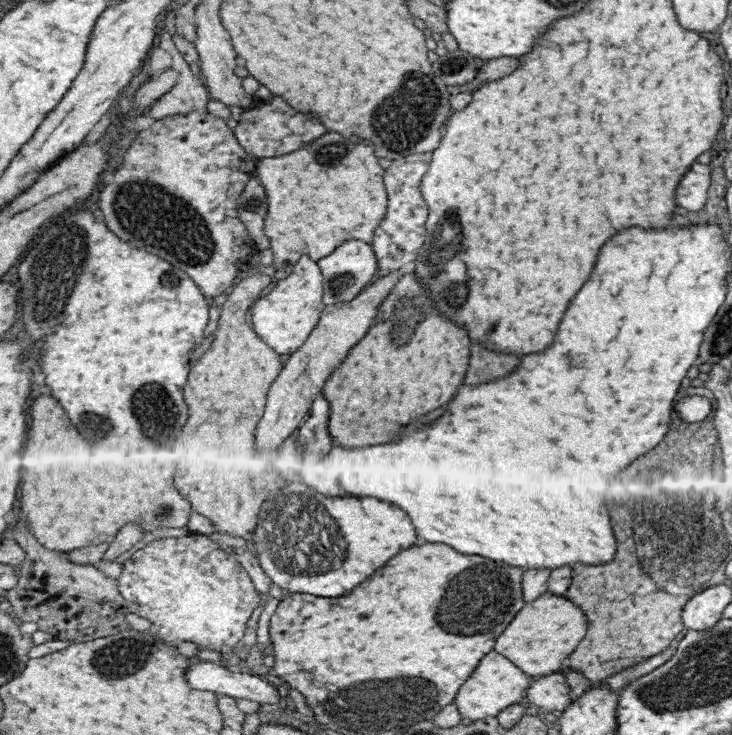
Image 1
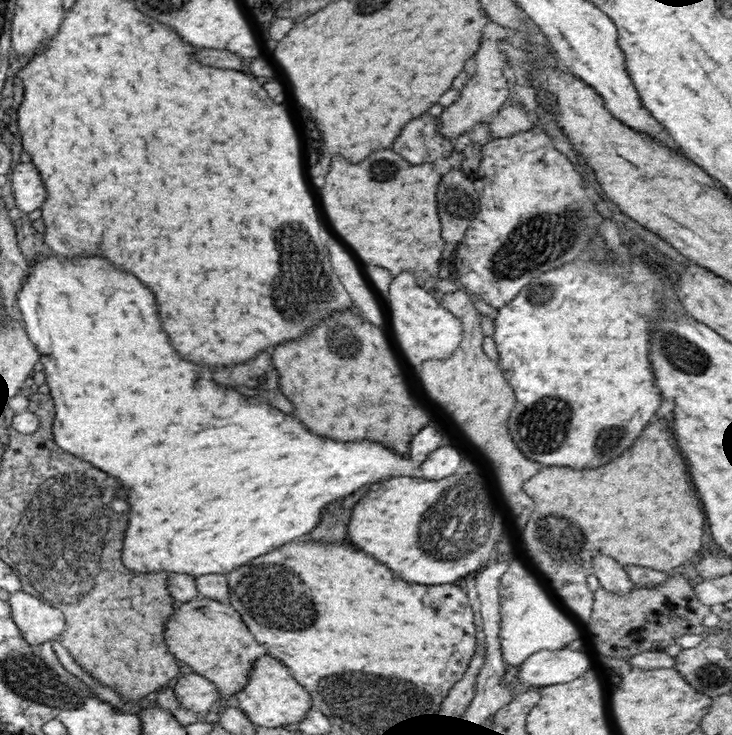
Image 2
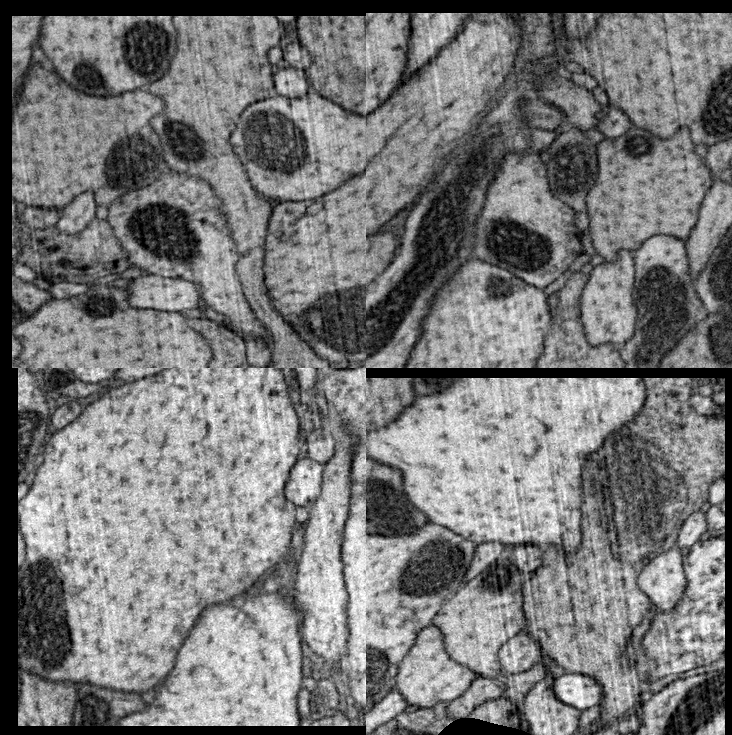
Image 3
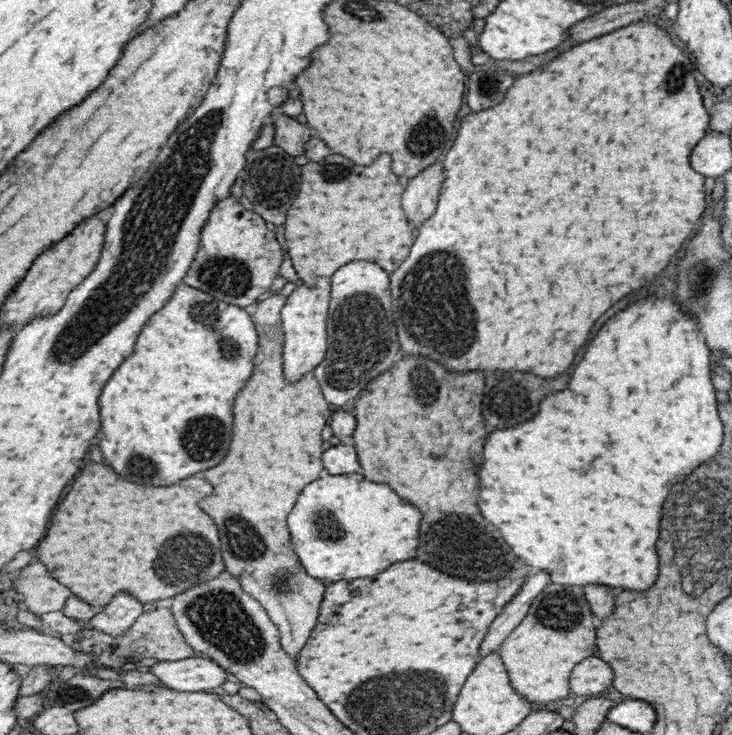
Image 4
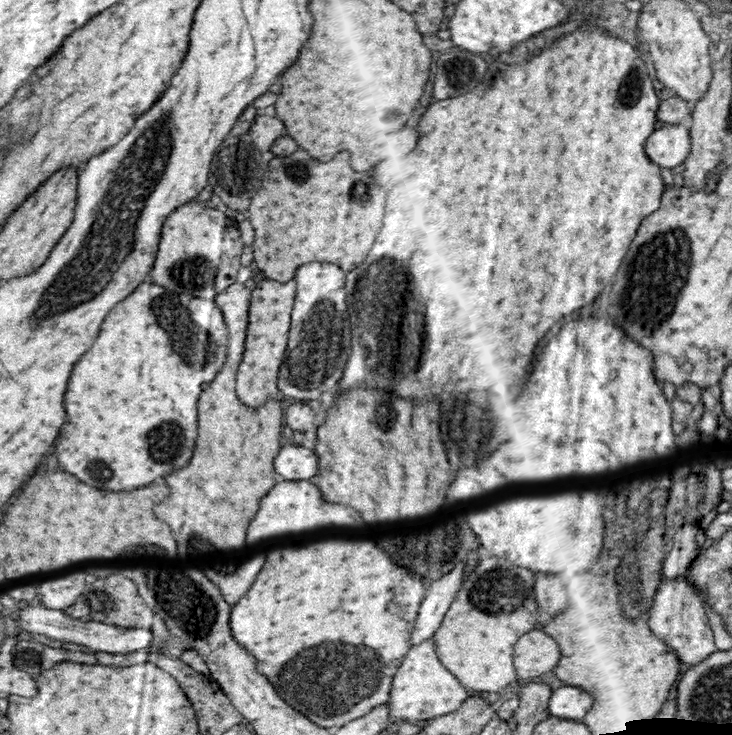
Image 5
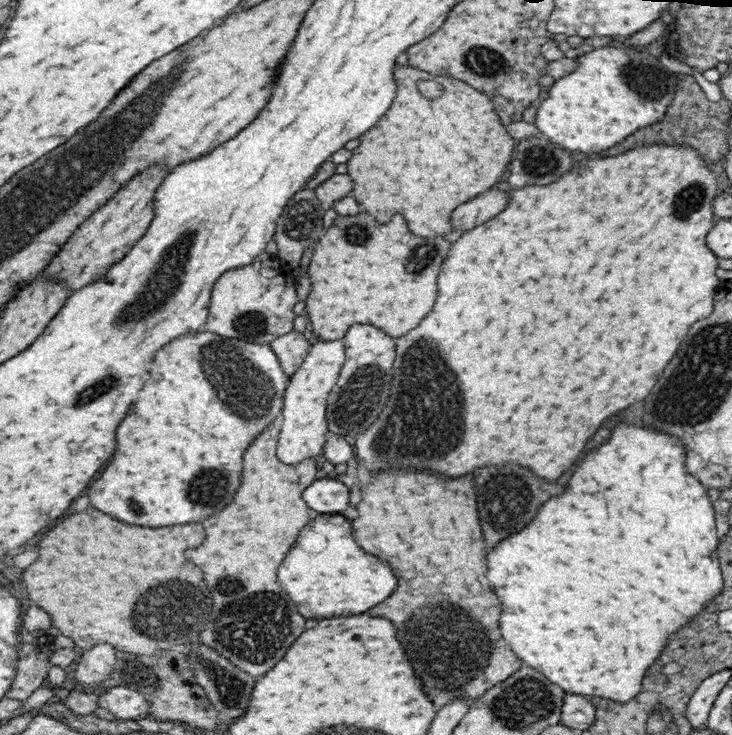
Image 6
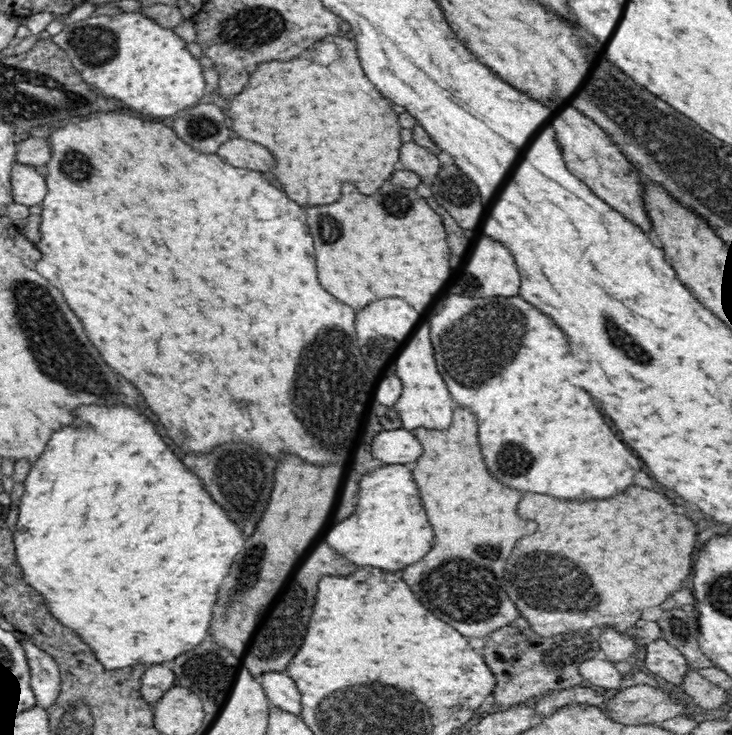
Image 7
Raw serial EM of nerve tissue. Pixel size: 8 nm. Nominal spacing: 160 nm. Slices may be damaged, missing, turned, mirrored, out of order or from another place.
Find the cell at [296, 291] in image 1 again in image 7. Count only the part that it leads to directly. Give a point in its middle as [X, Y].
[424, 404]

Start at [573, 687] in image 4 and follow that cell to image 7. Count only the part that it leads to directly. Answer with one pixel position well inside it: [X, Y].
[179, 714]

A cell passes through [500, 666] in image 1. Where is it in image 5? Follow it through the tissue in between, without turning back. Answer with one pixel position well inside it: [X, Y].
[422, 687]

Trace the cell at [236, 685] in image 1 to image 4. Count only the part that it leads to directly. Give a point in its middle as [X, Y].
[201, 673]

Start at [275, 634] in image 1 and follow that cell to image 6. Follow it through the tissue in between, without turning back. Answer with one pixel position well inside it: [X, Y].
[343, 713]

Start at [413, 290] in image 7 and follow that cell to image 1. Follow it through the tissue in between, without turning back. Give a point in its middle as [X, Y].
[302, 220]

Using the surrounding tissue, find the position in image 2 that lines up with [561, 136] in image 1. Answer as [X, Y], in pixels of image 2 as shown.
[177, 130]

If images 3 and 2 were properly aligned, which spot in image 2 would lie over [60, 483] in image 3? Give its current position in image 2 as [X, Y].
[273, 164]

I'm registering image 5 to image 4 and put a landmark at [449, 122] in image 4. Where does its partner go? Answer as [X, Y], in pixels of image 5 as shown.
[404, 102]

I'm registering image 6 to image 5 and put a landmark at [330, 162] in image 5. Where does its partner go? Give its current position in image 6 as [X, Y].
[388, 220]

